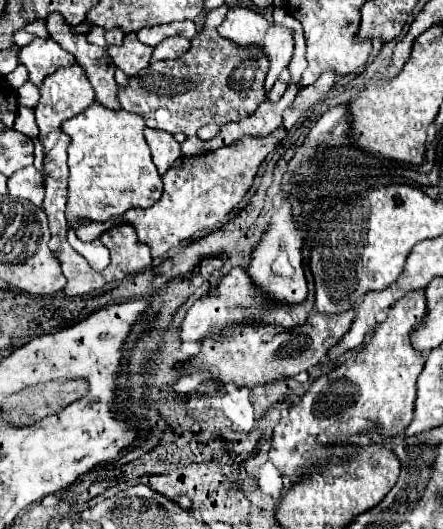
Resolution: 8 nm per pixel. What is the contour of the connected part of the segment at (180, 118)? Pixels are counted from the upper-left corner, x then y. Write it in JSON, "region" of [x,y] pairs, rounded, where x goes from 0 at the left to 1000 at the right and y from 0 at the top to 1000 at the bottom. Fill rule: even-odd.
{"region":[[[485,53],[454,57],[431,79],[409,68],[377,72],[345,91],[345,106],[368,117],[341,117],[314,144],[291,147],[291,159],[269,166],[269,189],[278,208],[318,216],[336,238],[327,265],[363,333],[409,295],[409,276],[391,253],[413,250],[418,257],[436,257],[463,234],[499,238],[562,223],[580,200],[598,193],[598,140],[607,132],[598,95],[580,95],[580,87],[526,87],[526,79],[499,72]]]}

